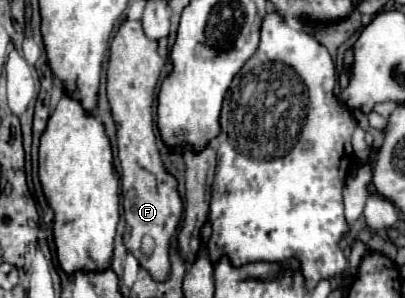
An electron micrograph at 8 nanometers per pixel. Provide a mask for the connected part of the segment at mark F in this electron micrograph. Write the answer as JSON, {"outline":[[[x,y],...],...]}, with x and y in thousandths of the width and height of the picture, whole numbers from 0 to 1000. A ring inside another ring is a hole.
{"outline":[[[309,64],[279,138],[274,138],[274,191],[269,191],[269,232],[264,232],[264,326],[269,326],[269,352],[279,372],[279,399],[294,419],[289,433],[289,487],[294,487],[294,540],[299,540],[299,674],[304,674],[304,715],[309,715],[309,789],[304,789],[304,815],[309,829],[338,862],[338,876],[348,883],[348,896],[358,896],[378,936],[412,936],[417,923],[417,815],[422,795],[442,755],[447,715],[452,715],[452,681],[447,661],[437,648],[437,607],[407,581],[398,534],[393,534],[393,500],[388,500],[388,460],[378,440],[378,386],[373,386],[373,359],[378,359],[378,312],[402,232],[402,191],[393,185],[393,144],[378,131],[363,131],[363,117],[348,97],[348,70],[323,70]],[[358,789],[373,789],[383,802],[383,836],[373,856],[358,856],[348,842],[348,802]]]}

